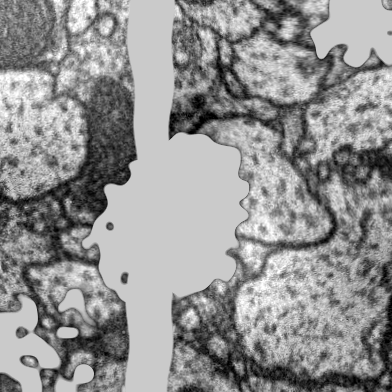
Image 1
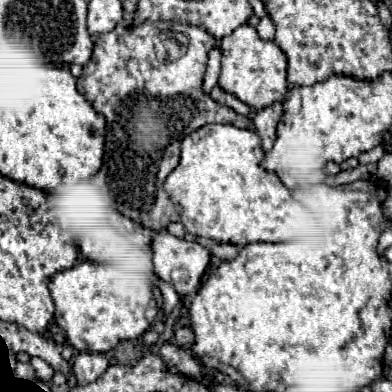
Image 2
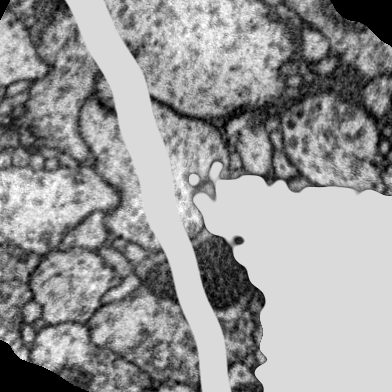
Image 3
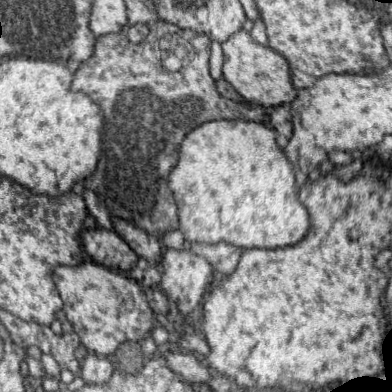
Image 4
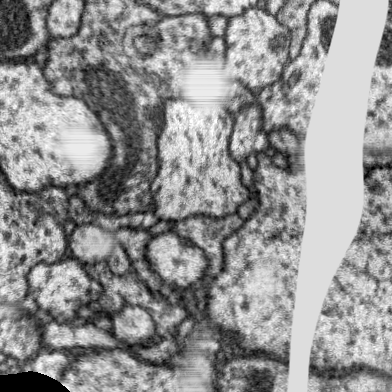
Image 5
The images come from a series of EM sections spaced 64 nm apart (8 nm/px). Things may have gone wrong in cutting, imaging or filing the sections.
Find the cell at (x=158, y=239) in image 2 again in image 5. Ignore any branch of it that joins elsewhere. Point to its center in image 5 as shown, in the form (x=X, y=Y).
(x=178, y=263)

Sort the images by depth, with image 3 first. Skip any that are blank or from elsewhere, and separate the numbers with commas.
3, 2, 4, 1, 5

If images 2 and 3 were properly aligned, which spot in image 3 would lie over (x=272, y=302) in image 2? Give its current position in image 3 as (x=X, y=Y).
(x=191, y=55)

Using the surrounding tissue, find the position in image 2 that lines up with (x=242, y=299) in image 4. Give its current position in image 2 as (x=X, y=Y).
(x=241, y=290)

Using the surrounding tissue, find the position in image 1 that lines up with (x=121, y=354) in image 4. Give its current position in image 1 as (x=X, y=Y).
(x=108, y=341)

